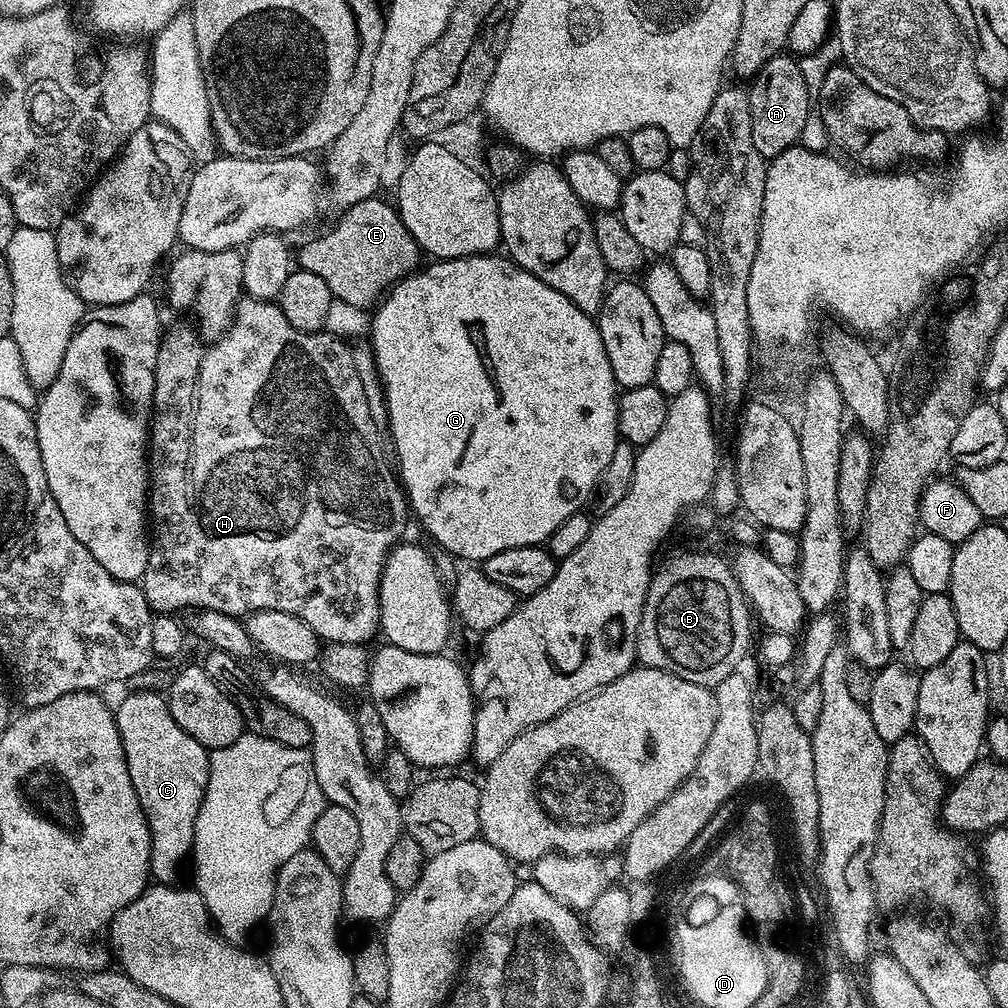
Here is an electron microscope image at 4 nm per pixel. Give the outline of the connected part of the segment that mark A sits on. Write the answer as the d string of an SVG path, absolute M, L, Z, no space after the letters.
M788 54L767 60L762 70L756 73L751 84L748 105L752 115L754 147L758 150L758 154L764 156L765 161L773 160L775 156L782 154L782 150L793 147L799 141L813 111L814 96L807 82L802 78L799 63Z

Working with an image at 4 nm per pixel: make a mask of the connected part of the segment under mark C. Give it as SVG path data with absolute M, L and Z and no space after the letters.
M132 692L120 705L115 705L114 715L118 734L122 738L122 746L126 754L126 766L130 770L130 782L134 782L134 790L138 794L138 802L144 811L144 817L150 830L152 849L150 850L150 876L156 884L175 885L180 876L180 867L192 855L194 842L194 822L198 818L198 810L202 806L204 791L208 785L209 749L202 747L197 740L190 738L178 722L174 722L174 714L170 714L168 701L156 692Z

